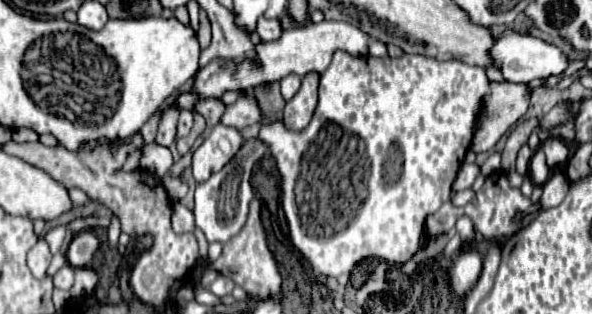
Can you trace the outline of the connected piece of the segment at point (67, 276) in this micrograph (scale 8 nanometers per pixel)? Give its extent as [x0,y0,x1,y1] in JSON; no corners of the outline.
[54,263,74,291]

